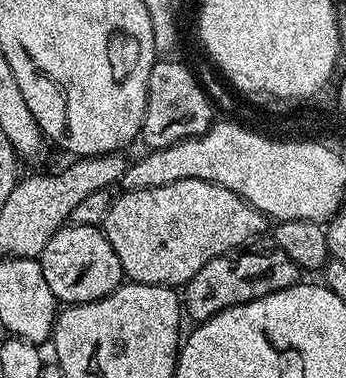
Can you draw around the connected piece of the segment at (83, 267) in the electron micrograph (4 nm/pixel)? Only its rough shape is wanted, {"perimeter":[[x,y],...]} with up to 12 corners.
{"perimeter":[[100,226],[60,227],[39,262],[65,305],[123,282]]}

